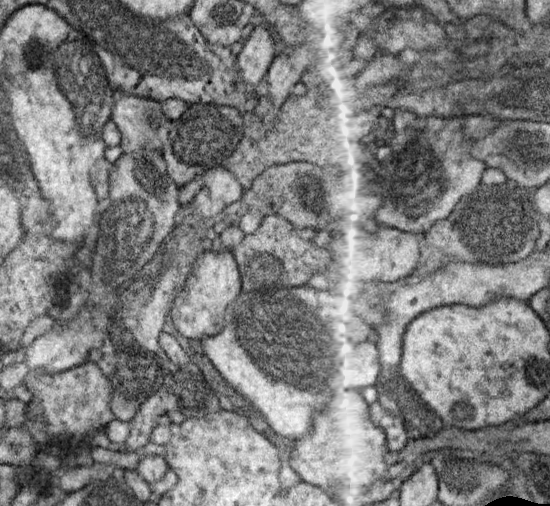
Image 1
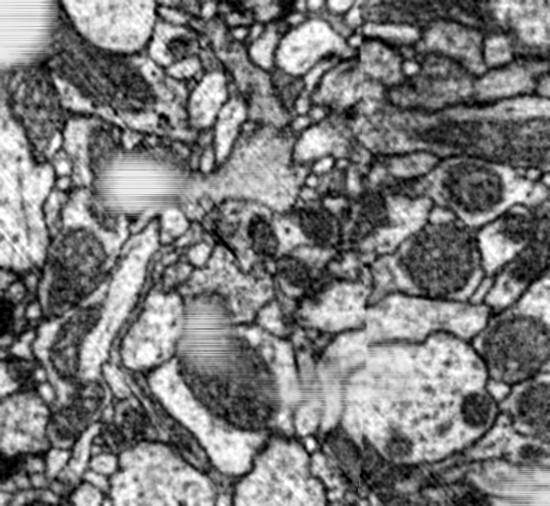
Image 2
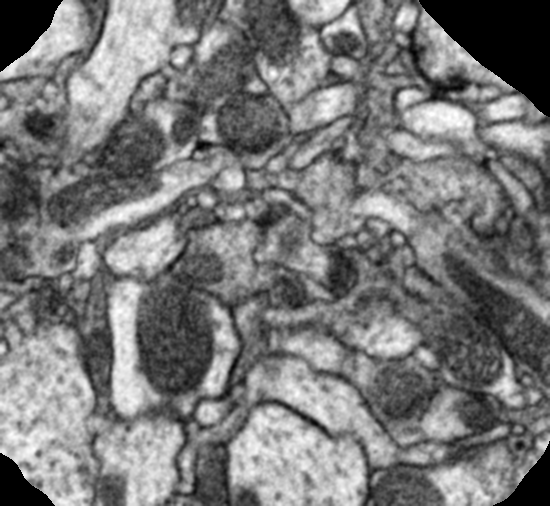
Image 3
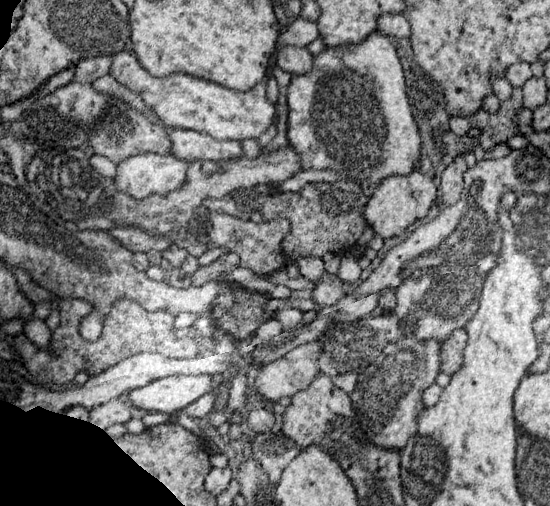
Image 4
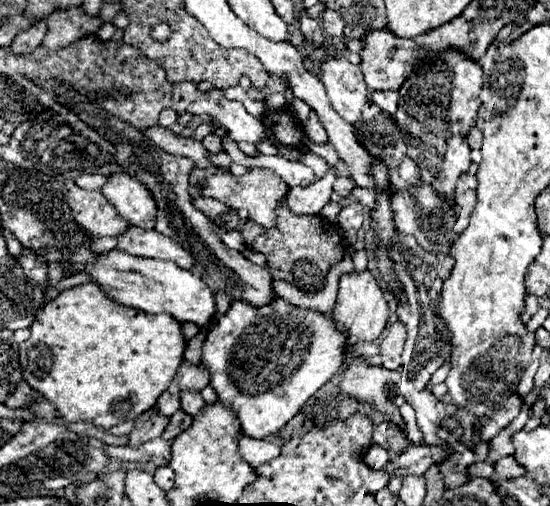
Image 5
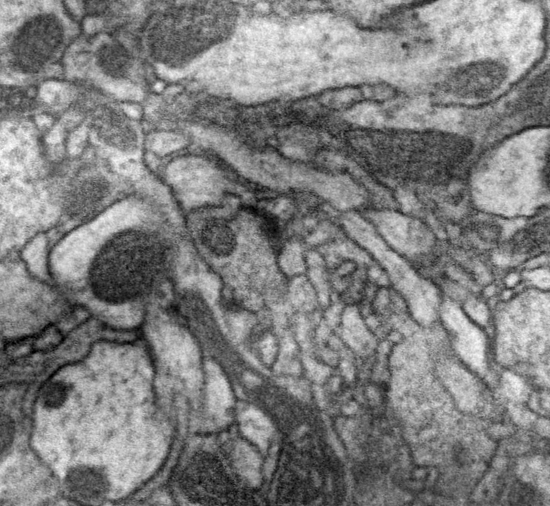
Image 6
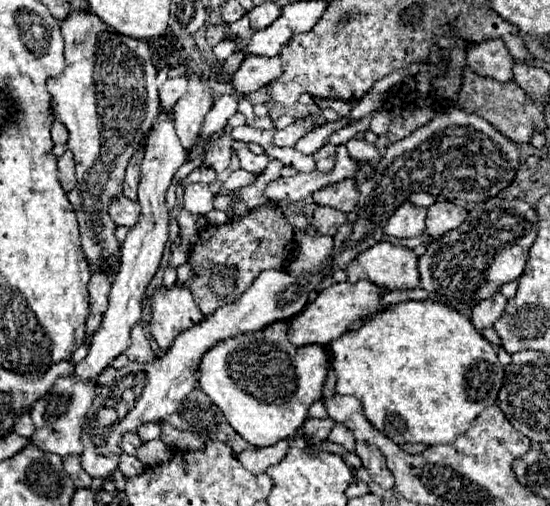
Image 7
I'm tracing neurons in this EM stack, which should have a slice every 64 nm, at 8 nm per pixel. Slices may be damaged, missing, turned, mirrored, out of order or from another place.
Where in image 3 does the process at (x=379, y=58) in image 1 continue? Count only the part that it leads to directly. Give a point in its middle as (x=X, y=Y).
(x=546, y=345)

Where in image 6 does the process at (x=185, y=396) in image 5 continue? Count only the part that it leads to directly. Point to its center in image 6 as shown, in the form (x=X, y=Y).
(x=66, y=325)

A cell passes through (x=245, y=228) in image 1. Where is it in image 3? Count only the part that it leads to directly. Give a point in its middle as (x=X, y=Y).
(x=234, y=212)

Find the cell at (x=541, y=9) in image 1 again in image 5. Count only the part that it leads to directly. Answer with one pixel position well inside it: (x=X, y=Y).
(x=30, y=38)

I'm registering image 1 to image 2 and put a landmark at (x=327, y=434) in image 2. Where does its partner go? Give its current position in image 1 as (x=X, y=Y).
(x=387, y=384)

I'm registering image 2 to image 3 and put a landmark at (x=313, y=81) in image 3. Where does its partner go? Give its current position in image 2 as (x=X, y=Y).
(x=176, y=98)

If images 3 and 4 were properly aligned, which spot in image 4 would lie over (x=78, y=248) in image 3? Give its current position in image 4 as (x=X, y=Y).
(x=465, y=194)

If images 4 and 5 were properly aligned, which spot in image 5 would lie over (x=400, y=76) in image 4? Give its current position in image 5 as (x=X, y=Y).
(x=295, y=410)

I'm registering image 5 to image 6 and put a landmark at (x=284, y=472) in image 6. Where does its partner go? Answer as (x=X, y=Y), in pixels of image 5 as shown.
(x=91, y=166)

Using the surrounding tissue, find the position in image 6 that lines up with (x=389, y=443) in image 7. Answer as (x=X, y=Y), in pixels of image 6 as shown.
(x=37, y=385)

